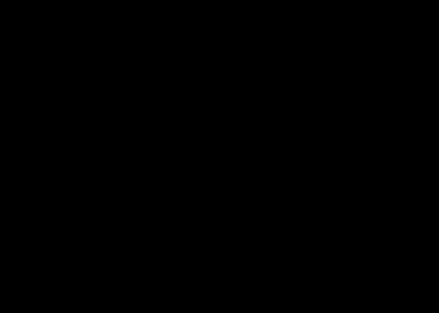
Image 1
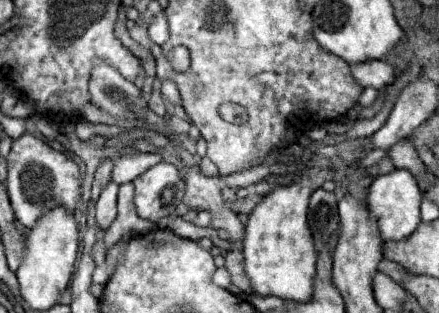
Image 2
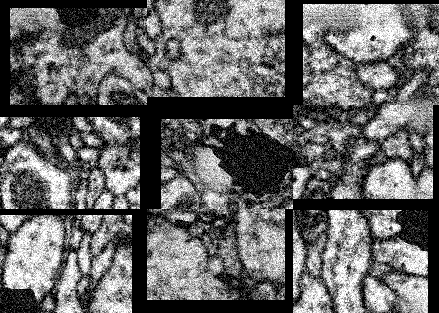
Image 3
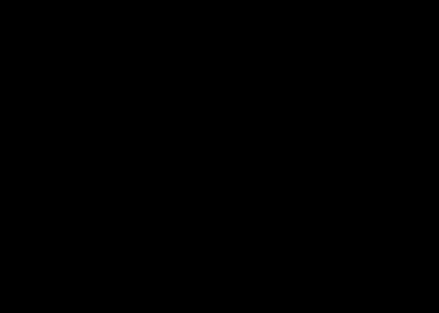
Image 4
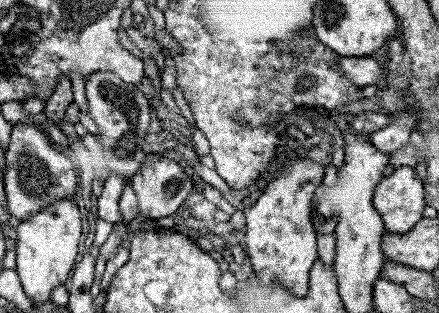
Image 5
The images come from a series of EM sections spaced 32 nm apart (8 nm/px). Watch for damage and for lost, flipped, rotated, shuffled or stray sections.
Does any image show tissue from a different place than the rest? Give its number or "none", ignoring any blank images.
none

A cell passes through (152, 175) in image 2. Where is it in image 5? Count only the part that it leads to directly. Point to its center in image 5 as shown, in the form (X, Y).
(162, 184)

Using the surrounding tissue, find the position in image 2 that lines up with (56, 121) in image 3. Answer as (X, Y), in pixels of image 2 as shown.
(62, 109)

